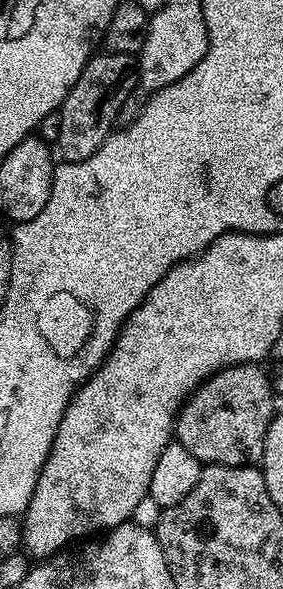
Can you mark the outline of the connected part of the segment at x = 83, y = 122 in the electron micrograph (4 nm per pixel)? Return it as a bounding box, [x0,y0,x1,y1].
[55,53,139,162]

